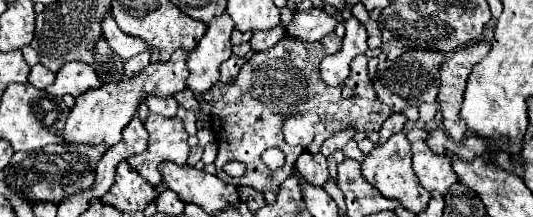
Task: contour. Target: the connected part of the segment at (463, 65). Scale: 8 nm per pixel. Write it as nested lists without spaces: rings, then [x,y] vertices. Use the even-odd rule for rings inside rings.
[[[478,42],[472,46],[462,48],[460,52],[454,52],[448,56],[448,62],[440,64],[440,92],[438,92],[438,104],[442,110],[442,124],[446,134],[460,142],[466,138],[468,126],[460,118],[460,106],[462,96],[466,88],[466,80],[474,68],[486,54],[490,52],[490,44]]]

